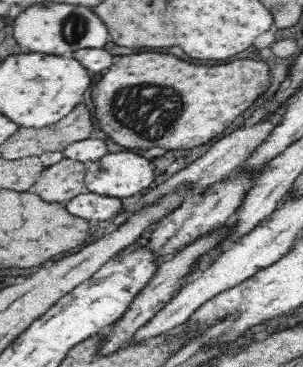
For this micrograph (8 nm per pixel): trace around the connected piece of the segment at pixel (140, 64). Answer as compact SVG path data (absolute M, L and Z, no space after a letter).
M136 53L126 55L114 63L92 89L92 102L95 107L96 121L116 145L128 150L142 152L150 147L190 149L208 143L216 135L224 133L234 119L238 119L263 93L268 91L270 82L269 69L262 61L240 59L230 65L220 67L196 67L186 61L180 61L172 55L160 53Z

